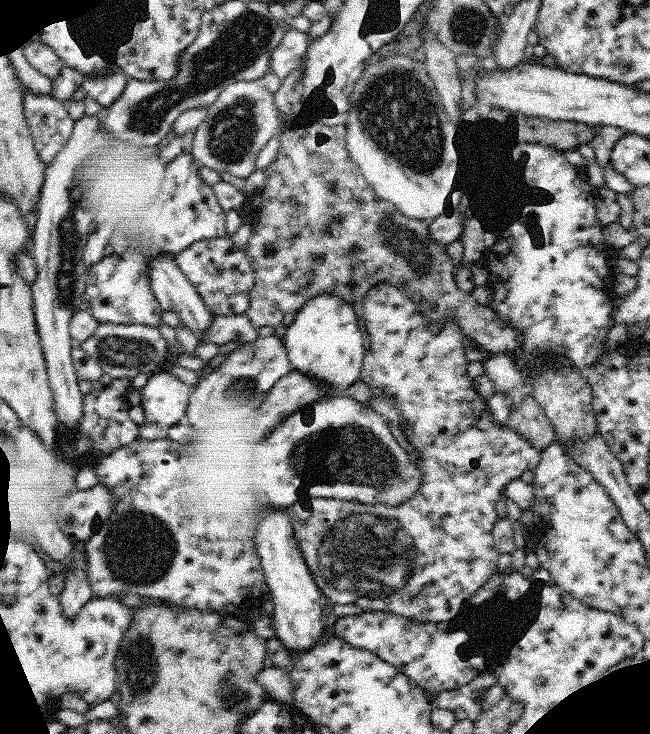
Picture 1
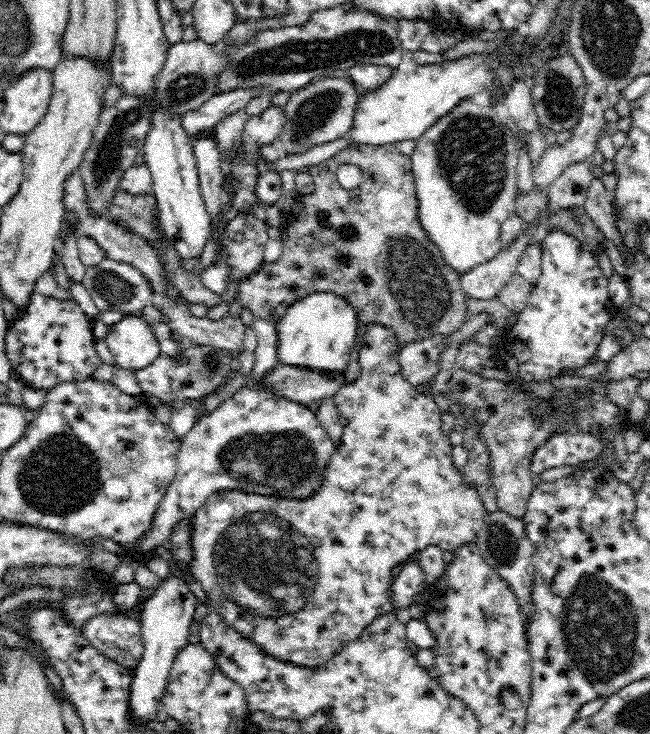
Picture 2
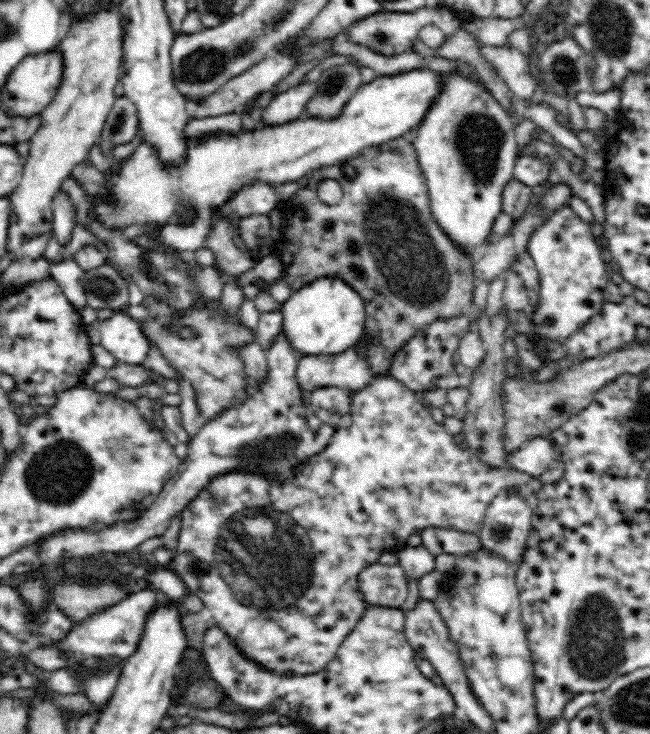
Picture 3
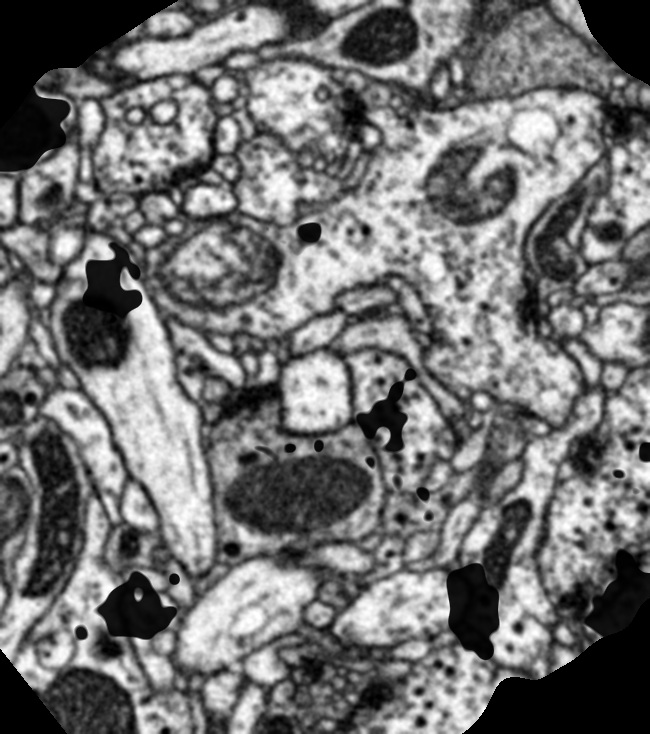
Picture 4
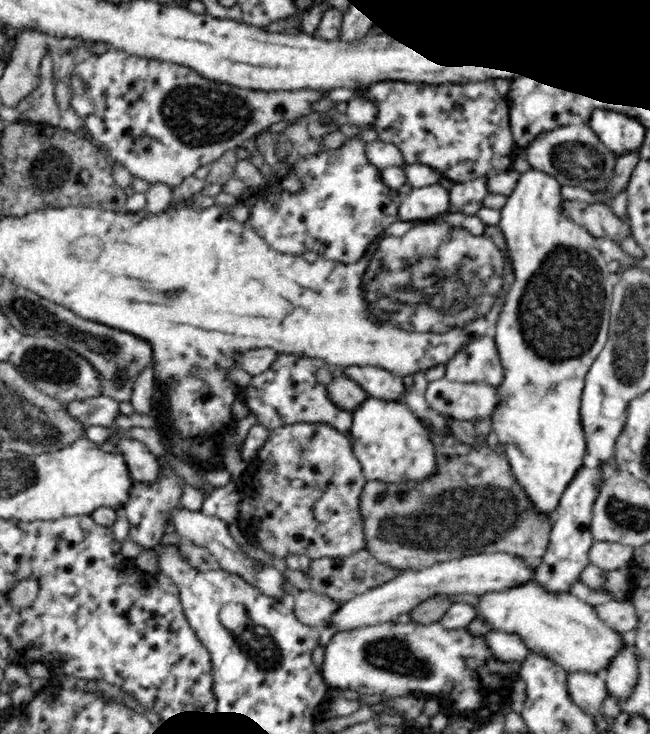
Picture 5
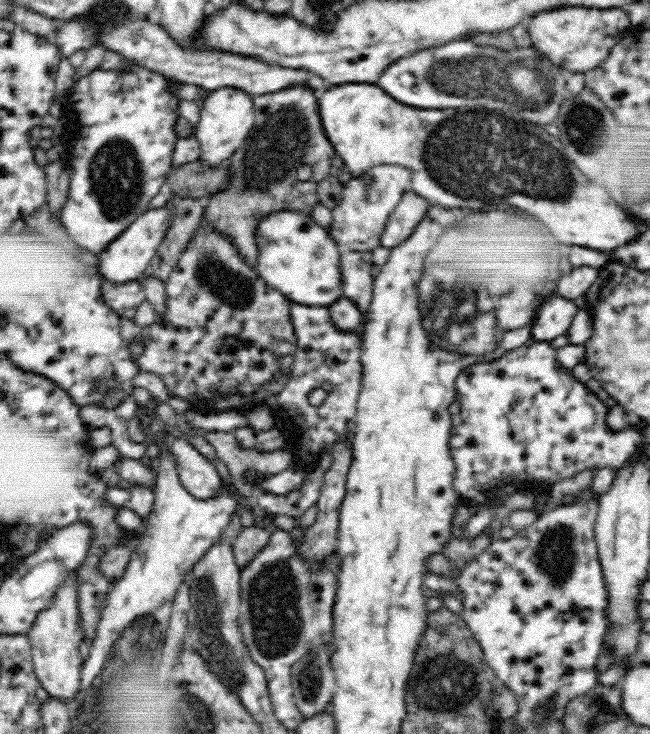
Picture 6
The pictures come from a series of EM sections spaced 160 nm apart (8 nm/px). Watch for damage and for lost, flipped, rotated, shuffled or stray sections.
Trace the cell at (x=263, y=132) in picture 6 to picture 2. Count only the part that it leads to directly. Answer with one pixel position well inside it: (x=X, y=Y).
(x=366, y=244)

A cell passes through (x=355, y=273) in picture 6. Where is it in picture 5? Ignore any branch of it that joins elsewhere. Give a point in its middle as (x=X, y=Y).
(x=377, y=383)

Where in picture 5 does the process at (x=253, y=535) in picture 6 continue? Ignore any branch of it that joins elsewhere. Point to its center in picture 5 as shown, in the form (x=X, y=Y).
(x=101, y=411)

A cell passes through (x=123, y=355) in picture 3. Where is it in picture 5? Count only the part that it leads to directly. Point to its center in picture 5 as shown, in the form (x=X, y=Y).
(x=424, y=205)

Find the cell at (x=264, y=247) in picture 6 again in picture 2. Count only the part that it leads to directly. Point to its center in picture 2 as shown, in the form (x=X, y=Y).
(x=320, y=332)

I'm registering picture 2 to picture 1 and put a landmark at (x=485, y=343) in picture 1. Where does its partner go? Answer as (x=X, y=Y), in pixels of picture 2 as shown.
(x=457, y=421)

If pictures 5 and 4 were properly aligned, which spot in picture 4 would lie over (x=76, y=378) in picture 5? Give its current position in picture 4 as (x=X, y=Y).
(x=580, y=250)

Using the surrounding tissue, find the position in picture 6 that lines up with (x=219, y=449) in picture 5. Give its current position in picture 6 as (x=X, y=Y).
(x=246, y=436)

